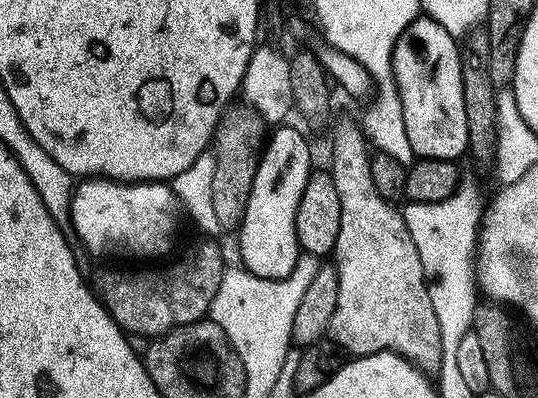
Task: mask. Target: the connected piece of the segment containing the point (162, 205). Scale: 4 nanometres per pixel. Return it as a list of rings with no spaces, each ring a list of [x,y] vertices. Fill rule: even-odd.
[[[89,177],[74,186],[69,221],[71,231],[81,238],[82,245],[89,251],[105,251],[108,247],[119,247],[135,255],[149,257],[168,251],[173,237],[173,221],[177,211],[179,215],[177,197],[168,182],[119,183],[112,179]]]

